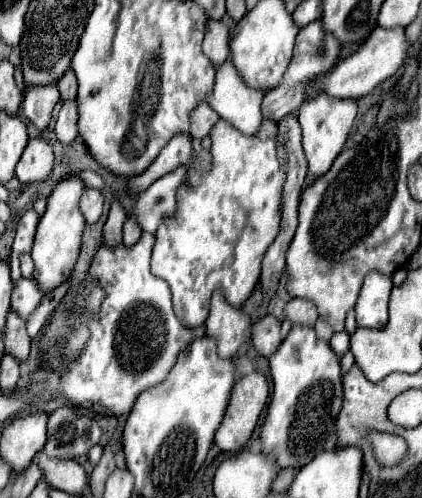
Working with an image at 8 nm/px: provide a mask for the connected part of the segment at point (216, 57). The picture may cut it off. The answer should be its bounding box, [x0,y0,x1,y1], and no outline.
[203,22,229,66]

